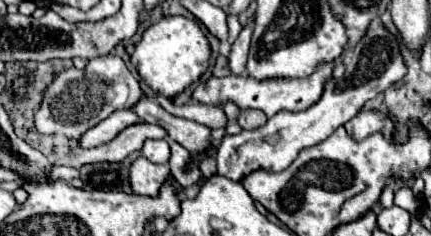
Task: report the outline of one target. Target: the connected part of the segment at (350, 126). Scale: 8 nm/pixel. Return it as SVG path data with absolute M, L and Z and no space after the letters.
M371 109L371 111L359 111L347 125L347 133L355 139L355 141L361 141L365 137L369 137L371 133L377 133L381 131L385 125L387 125L387 119L389 119L389 113L387 111L381 111L381 109Z

